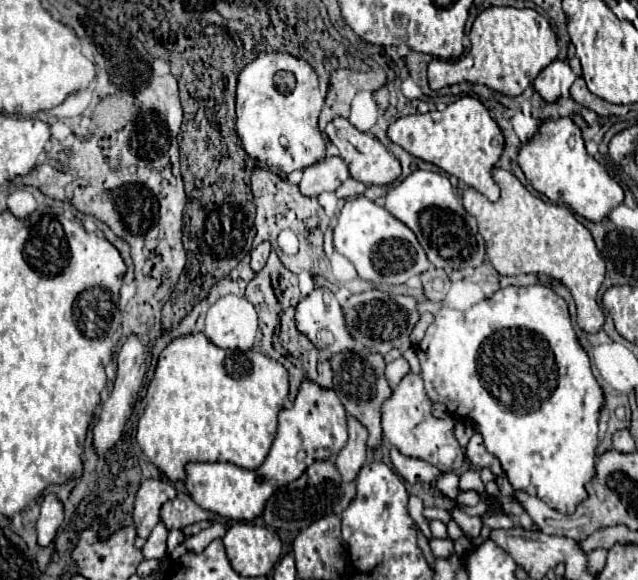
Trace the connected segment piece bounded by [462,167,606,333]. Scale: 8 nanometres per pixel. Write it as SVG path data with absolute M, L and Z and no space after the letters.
M496 167L492 171L494 181L500 185L502 193L500 199L490 203L482 193L478 193L476 189L468 187L462 195L464 201L464 209L474 215L478 219L478 231L486 241L486 255L490 259L490 263L496 267L496 271L500 275L520 275L520 273L544 273L550 275L558 281L562 281L562 285L568 287L568 291L572 293L576 307L578 307L578 325L580 329L588 331L588 333L598 333L604 325L604 313L598 305L598 289L606 277L606 265L594 245L594 239L590 235L590 231L572 215L572 211L564 205L552 205L542 201L540 197L534 197L510 171L504 171L500 167Z

